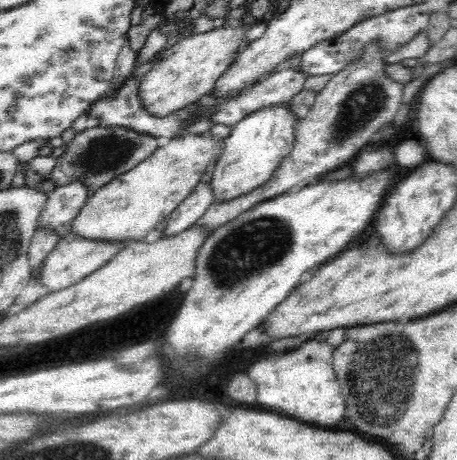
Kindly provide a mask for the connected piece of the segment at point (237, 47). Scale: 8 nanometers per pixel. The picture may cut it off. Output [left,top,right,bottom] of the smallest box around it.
[138,18,257,118]

